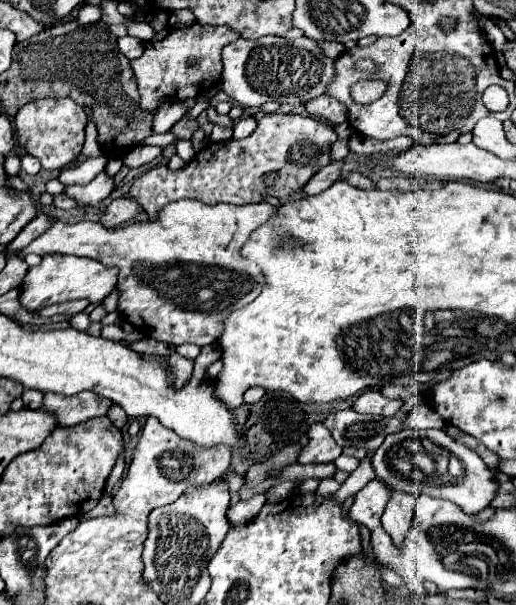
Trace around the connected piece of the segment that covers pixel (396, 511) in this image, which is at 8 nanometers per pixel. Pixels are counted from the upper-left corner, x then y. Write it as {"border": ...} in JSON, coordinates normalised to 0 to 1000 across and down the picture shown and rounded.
{"border":[[[760,810],[752,843],[740,853],[740,869],[756,883],[767,906],[783,906],[787,886],[798,873],[798,846],[802,846],[802,823],[795,817],[775,817]]]}

